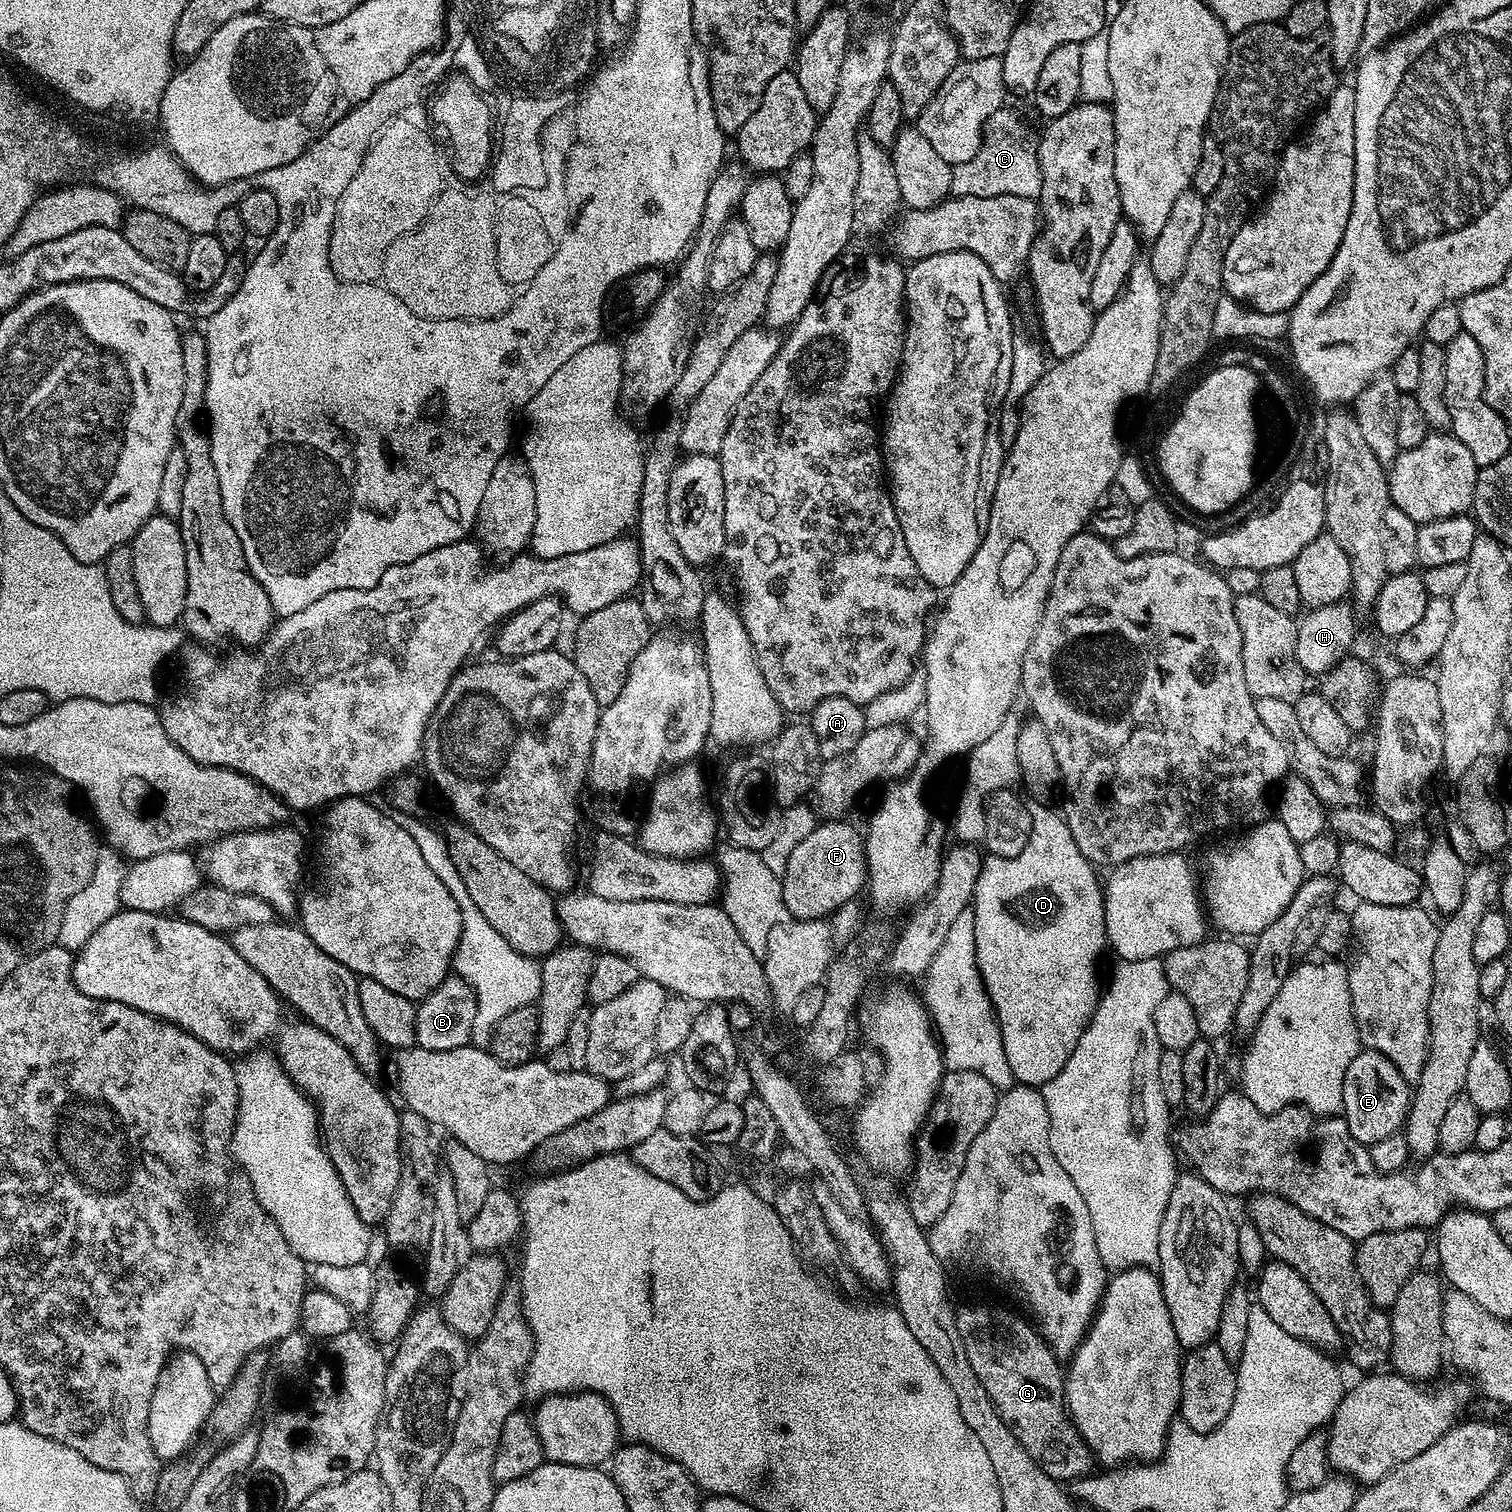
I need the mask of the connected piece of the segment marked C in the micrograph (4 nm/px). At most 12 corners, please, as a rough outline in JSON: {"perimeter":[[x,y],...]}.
{"perimeter":[[994,110],[978,154],[952,170],[952,196],[1039,201],[1038,144]]}

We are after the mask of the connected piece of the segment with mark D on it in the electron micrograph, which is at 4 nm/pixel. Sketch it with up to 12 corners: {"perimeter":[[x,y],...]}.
{"perimeter":[[1063,815],[985,855],[976,961],[1016,1084],[1100,1003],[1104,894]]}

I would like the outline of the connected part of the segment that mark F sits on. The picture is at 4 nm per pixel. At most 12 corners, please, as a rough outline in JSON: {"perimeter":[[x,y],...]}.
{"perimeter":[[817,823],[780,877],[793,920],[824,920],[866,888],[864,836]]}

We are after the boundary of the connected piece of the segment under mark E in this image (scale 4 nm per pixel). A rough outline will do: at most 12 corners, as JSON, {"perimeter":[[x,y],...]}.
{"perimeter":[[1362,1050],[1342,1082],[1342,1118],[1371,1146],[1403,1129],[1410,1084]]}

